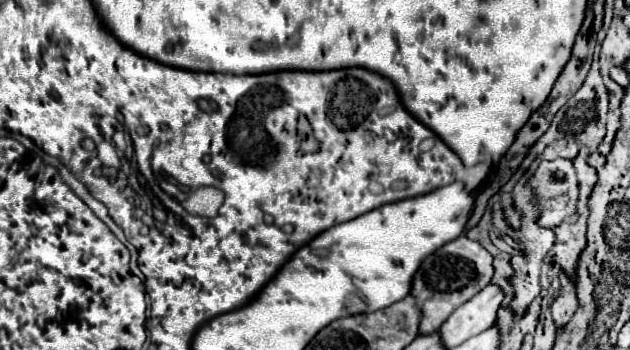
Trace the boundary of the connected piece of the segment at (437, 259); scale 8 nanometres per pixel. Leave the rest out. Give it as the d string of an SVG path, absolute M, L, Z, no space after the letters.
M459 236L457 240L439 248L419 266L411 294L419 300L423 310L423 320L419 326L421 334L431 334L441 328L441 324L449 318L449 314L459 308L463 302L471 300L479 290L483 290L493 278L493 256L475 240L467 236Z

